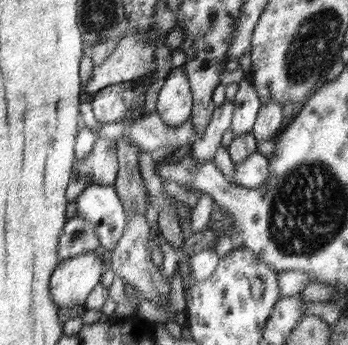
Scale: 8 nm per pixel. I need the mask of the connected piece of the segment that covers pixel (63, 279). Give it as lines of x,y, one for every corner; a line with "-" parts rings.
88,252
61,260
53,271
49,286
53,302
61,307
83,306
102,277
102,259

